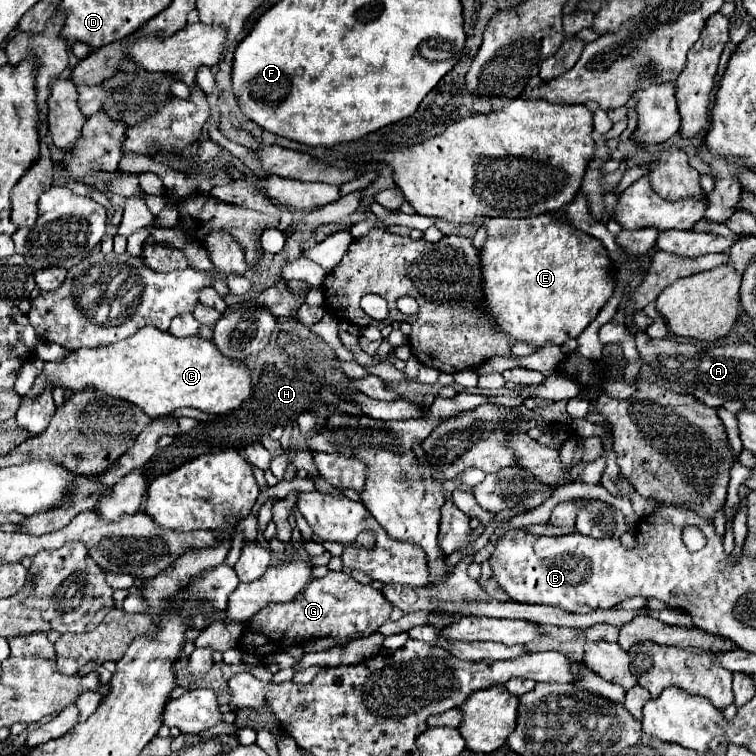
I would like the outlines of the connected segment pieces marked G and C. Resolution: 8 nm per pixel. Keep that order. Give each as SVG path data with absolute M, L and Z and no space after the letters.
M330 571L322 579L314 579L294 601L268 605L260 613L250 619L250 627L246 625L238 647L248 649L254 655L270 655L278 649L292 647L296 643L304 643L316 637L338 637L346 639L354 633L376 633L382 623L388 621L392 605L382 597L382 593L370 585L362 585L344 571Z
M142 327L132 337L106 347L70 351L60 363L46 361L26 397L36 399L42 395L46 383L52 387L60 385L66 393L78 393L90 387L98 395L108 395L140 407L152 419L170 415L182 407L194 407L216 415L228 413L240 407L252 393L248 367L222 357L210 339L200 335L180 339L154 327Z

